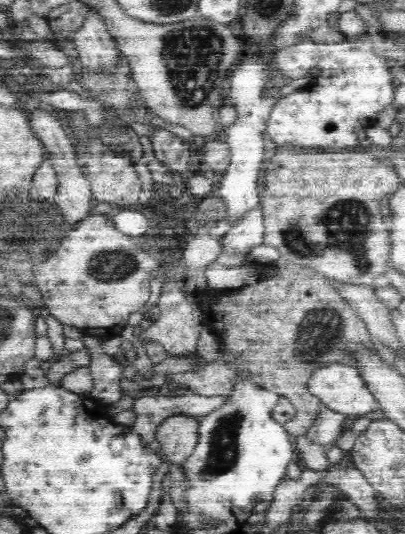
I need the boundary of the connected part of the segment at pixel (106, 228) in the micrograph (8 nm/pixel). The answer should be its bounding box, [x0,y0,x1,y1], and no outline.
[32,214,159,334]

